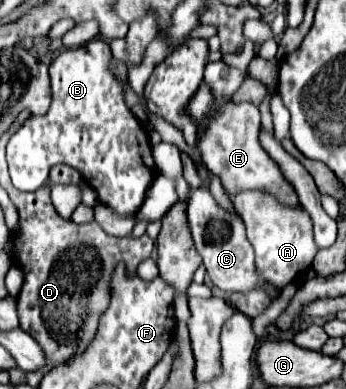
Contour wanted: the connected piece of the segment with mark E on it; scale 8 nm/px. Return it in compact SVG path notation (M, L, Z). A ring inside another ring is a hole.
M202 82L200 88L190 98L190 102L186 104L186 108L182 110L182 114L196 124L198 130L196 146L202 156L202 162L210 174L220 178L228 196L236 196L238 192L244 190L258 190L272 196L282 206L300 208L300 200L294 186L282 176L280 166L270 158L270 154L262 148L258 140L261 126L258 106L249 102L237 104L229 102L216 108L210 86Z

